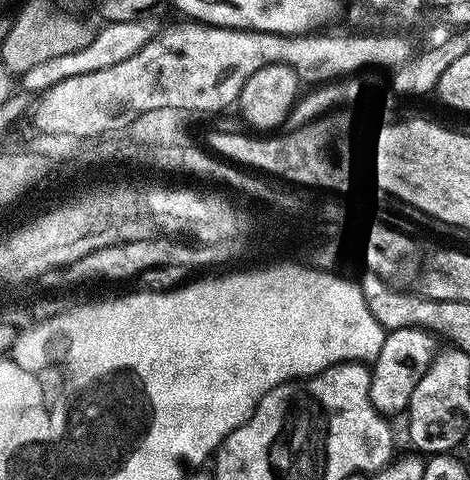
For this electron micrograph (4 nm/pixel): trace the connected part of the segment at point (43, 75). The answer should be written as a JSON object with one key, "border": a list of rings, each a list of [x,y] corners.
{"border":[[[154,16],[142,17],[133,23],[106,22],[104,29],[95,29],[89,44],[79,51],[72,51],[67,55],[54,56],[53,59],[42,60],[34,64],[29,71],[17,77],[17,85],[20,90],[33,92],[36,95],[48,93],[53,86],[65,79],[73,79],[73,75],[89,75],[89,71],[105,71],[105,67],[117,67],[117,63],[125,63],[129,55],[137,55],[145,43],[149,43],[161,31],[161,25],[155,22]]]}

